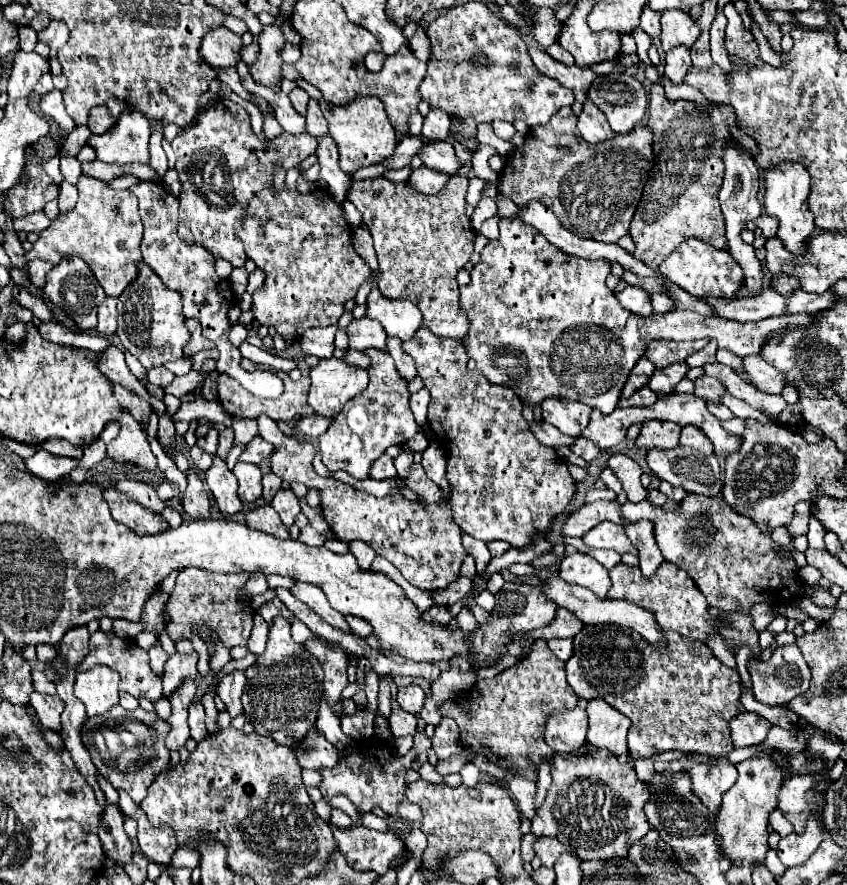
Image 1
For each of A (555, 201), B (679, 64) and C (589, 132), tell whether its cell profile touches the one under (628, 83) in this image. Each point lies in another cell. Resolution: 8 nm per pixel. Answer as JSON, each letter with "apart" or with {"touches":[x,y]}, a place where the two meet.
{"A":{"touches":[629,131]},"B":"apart","C":{"touches":[603,115]}}

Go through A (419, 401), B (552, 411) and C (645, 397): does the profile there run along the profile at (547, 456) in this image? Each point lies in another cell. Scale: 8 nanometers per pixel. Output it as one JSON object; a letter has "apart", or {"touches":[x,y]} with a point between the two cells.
{"A":{"touches":[429,403]},"B":"apart","C":"apart"}

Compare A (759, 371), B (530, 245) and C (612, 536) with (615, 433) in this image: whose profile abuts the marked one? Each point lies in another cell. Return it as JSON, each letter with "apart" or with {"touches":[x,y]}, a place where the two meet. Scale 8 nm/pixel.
{"A":"apart","B":{"touches":[604,413]},"C":"apart"}

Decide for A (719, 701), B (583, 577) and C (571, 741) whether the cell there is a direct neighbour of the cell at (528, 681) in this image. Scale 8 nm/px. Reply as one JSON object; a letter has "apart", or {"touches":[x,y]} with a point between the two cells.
{"A":{"touches":[568,683]},"B":"apart","C":{"touches":[545,724]}}

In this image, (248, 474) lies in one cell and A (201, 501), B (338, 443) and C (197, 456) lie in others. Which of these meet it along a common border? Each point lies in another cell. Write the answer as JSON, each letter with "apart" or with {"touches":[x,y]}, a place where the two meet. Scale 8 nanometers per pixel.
{"A":"apart","B":"apart","C":"apart"}

